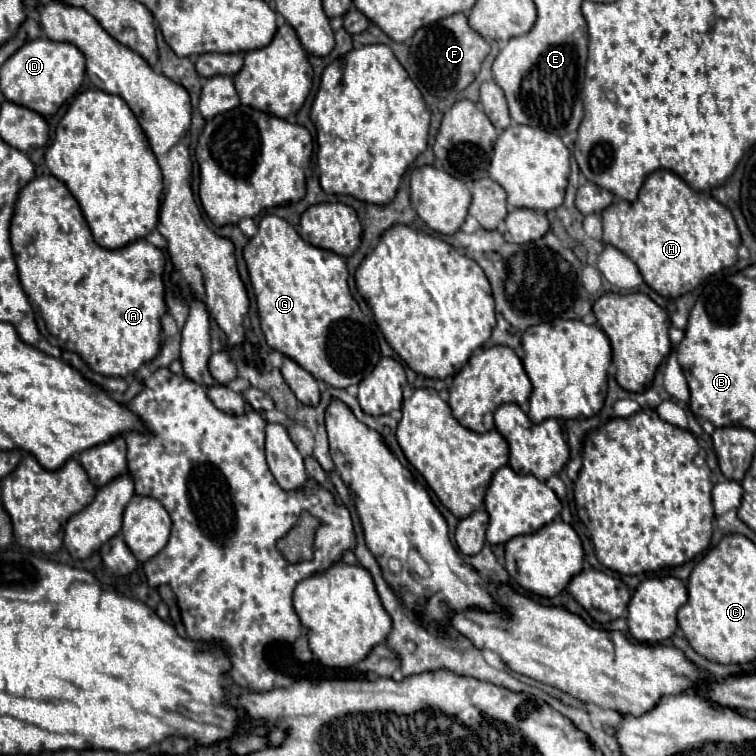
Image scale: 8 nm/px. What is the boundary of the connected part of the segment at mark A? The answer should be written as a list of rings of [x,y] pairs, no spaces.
[[[40,176],[22,188],[10,240],[18,264],[18,276],[30,304],[38,308],[48,332],[58,338],[62,350],[82,356],[82,360],[104,376],[130,376],[142,364],[148,364],[160,350],[160,318],[166,314],[164,302],[164,254],[148,240],[136,240],[120,250],[100,248],[86,224],[78,202],[70,190],[54,176]]]

